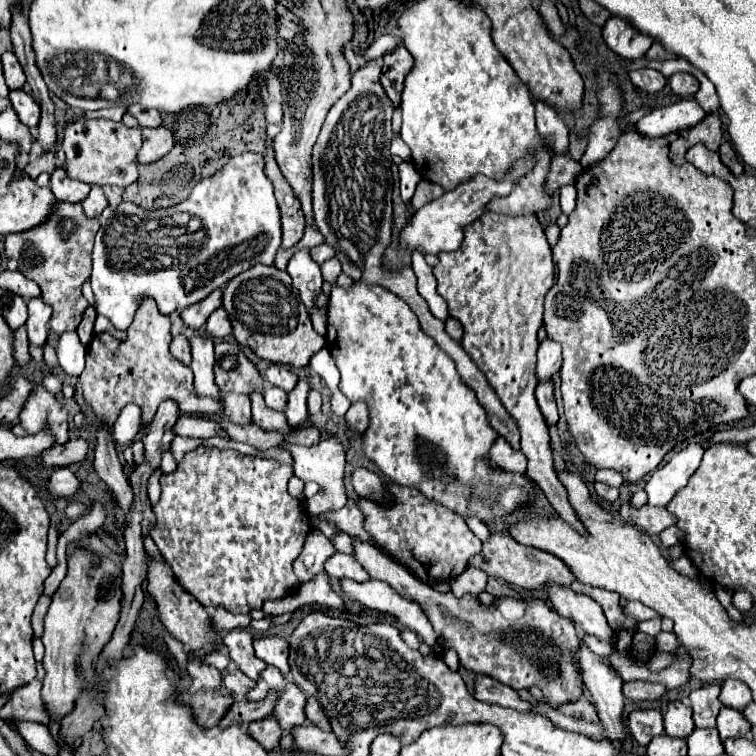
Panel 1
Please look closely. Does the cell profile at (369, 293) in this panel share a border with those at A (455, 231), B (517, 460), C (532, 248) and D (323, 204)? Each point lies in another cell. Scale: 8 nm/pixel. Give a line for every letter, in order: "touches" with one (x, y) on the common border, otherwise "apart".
A: apart
B: touches (496, 465)
C: touches (529, 477)
D: touches (437, 345)

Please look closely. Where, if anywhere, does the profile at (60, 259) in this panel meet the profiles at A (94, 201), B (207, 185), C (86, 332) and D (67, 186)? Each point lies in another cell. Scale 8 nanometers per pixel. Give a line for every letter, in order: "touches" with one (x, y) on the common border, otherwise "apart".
A: touches (87, 215)
B: touches (93, 248)
C: touches (81, 318)
D: touches (69, 201)

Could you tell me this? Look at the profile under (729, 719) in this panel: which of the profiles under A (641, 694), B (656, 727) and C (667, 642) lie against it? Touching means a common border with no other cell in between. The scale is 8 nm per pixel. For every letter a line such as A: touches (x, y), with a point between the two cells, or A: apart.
A: apart
B: apart
C: apart

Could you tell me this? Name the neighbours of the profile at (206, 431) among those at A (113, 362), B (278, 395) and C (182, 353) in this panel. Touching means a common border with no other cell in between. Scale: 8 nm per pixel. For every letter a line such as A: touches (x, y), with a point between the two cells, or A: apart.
A: touches (188, 414)
B: apart
C: apart

